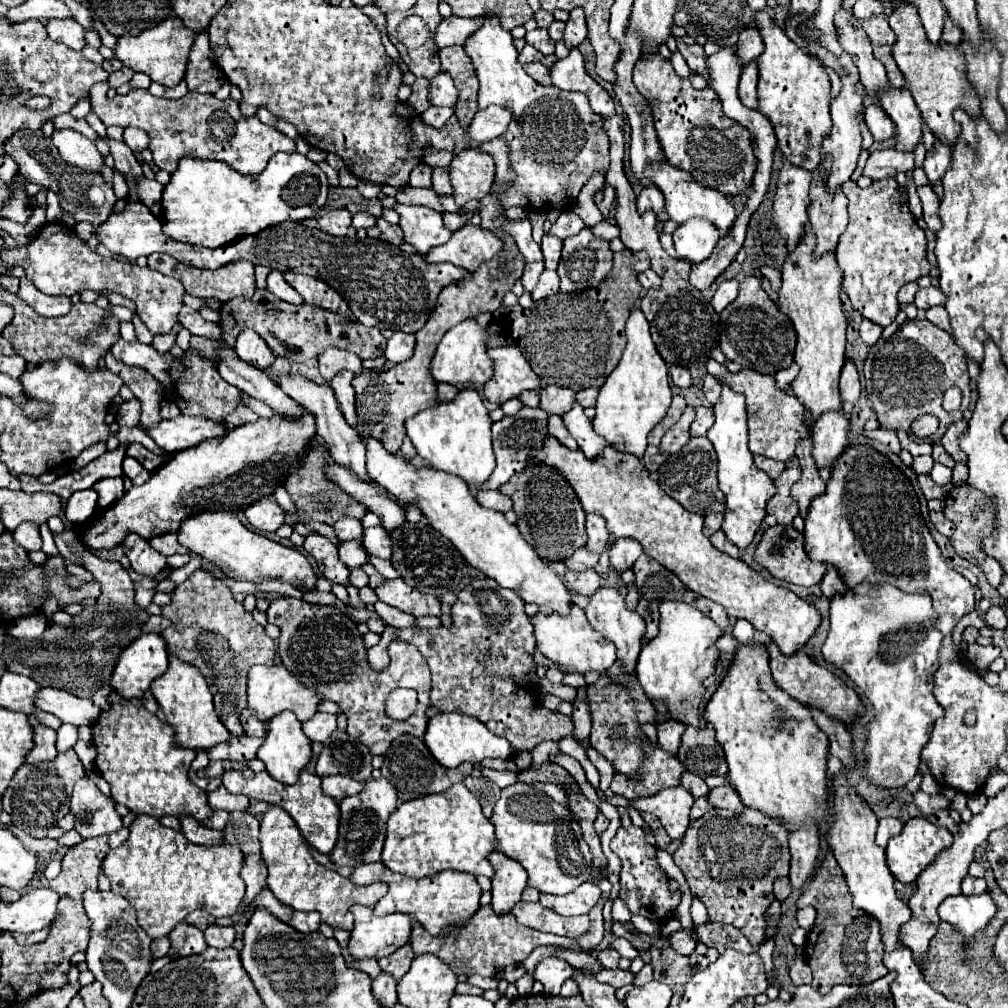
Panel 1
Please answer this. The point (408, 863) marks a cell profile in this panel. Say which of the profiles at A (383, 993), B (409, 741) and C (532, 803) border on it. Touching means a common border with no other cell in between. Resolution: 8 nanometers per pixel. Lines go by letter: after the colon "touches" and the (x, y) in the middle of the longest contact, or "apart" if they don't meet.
A: apart
B: touches (431, 793)
C: touches (495, 832)

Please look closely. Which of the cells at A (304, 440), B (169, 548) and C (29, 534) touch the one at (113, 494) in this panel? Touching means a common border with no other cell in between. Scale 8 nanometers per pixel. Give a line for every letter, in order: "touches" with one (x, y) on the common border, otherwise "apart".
A: touches (115, 502)
B: apart
C: apart

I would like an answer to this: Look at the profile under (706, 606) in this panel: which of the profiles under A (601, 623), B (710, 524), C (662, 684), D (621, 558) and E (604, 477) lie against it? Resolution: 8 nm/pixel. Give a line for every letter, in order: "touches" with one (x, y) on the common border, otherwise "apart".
A: touches (643, 620)
B: apart
C: touches (691, 606)
D: touches (636, 560)
E: touches (685, 584)

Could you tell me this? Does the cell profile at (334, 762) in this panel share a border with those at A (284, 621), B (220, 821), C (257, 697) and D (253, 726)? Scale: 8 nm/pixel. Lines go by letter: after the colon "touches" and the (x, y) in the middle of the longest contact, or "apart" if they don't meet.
A: touches (360, 741)
B: apart
C: apart
D: apart

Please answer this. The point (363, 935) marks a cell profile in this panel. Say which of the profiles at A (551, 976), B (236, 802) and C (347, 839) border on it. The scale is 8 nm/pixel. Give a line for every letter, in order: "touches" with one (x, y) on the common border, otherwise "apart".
A: apart
B: apart
C: apart

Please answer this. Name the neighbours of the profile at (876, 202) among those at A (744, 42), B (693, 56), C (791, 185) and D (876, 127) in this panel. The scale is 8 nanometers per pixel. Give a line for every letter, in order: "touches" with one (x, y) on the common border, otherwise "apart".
A: apart
B: apart
C: apart
D: apart

